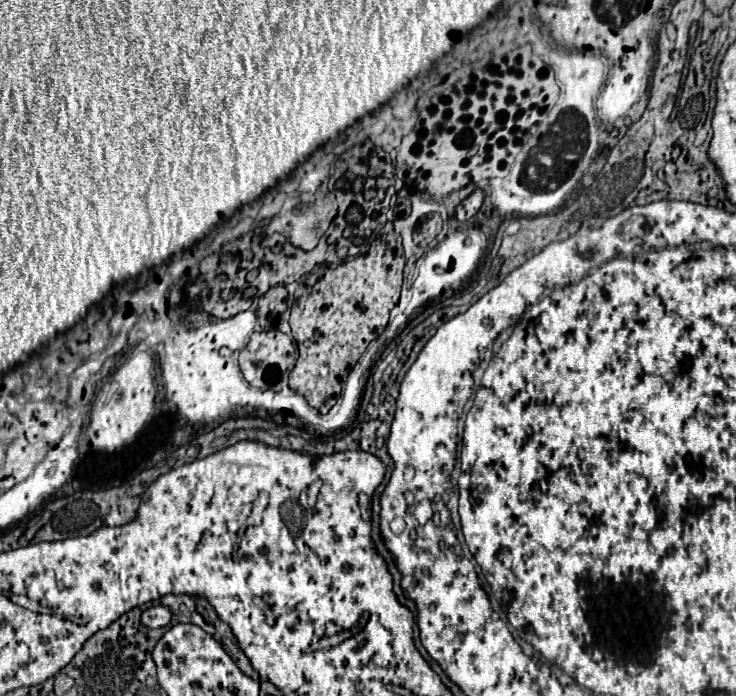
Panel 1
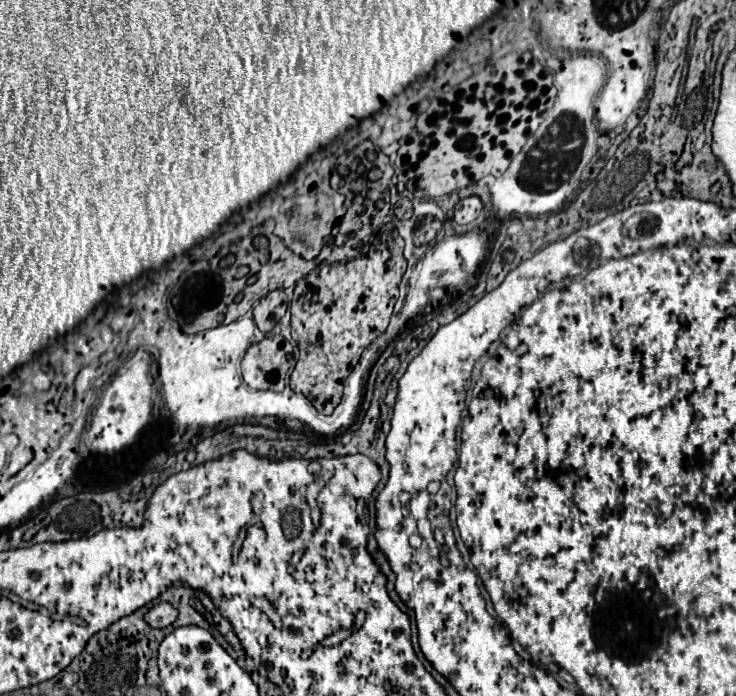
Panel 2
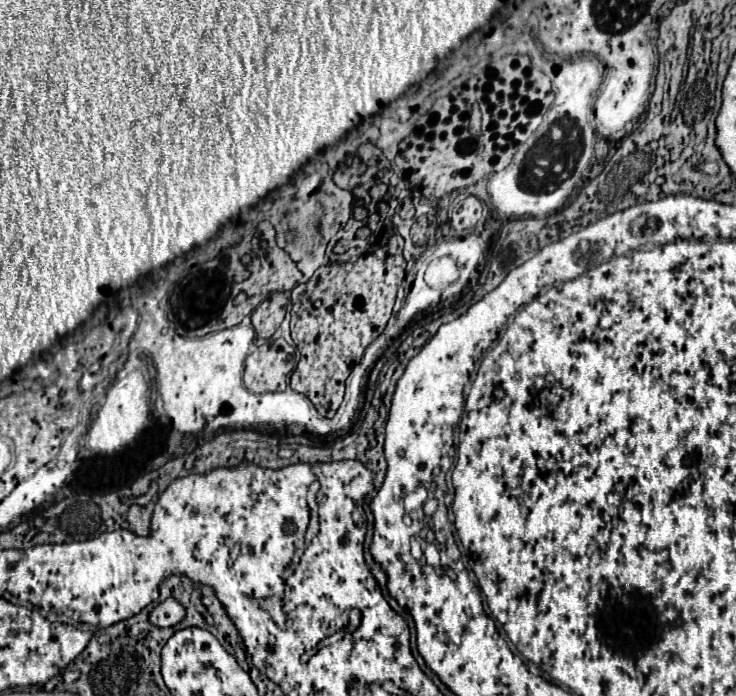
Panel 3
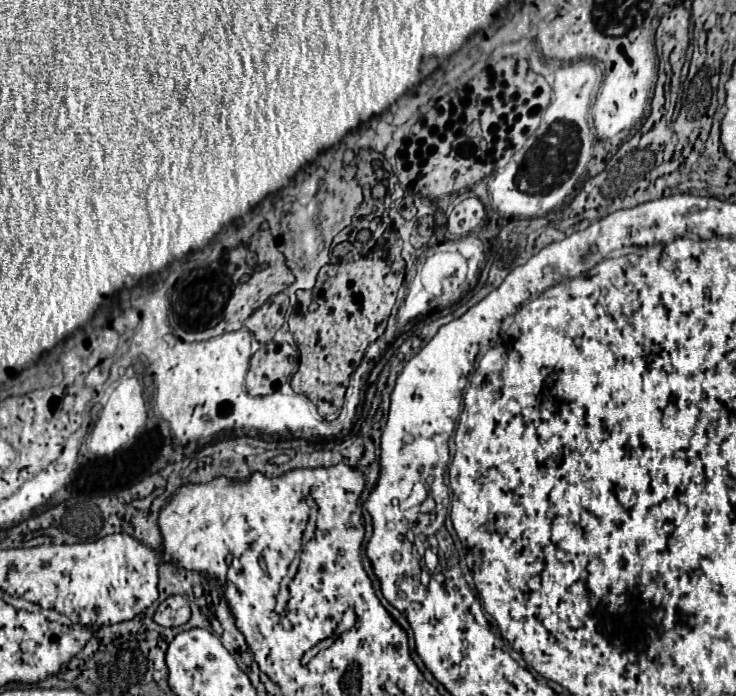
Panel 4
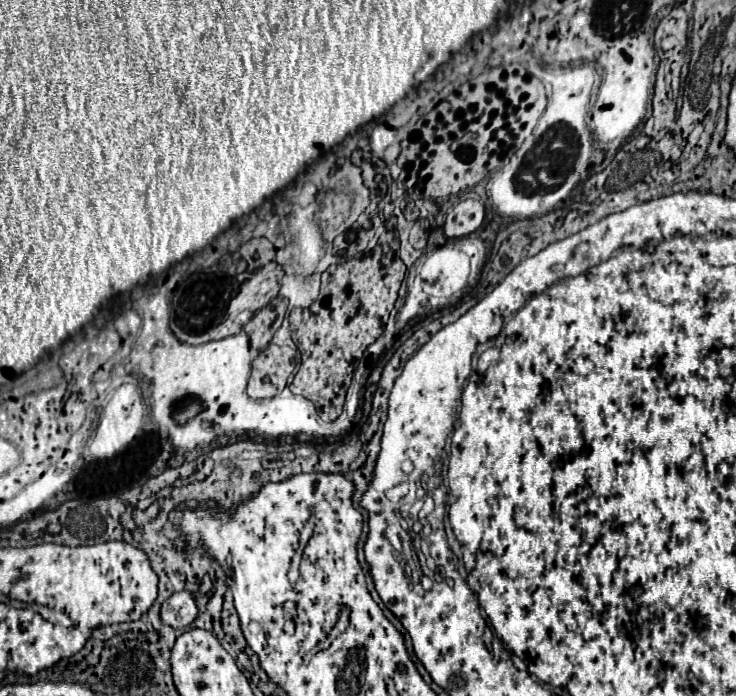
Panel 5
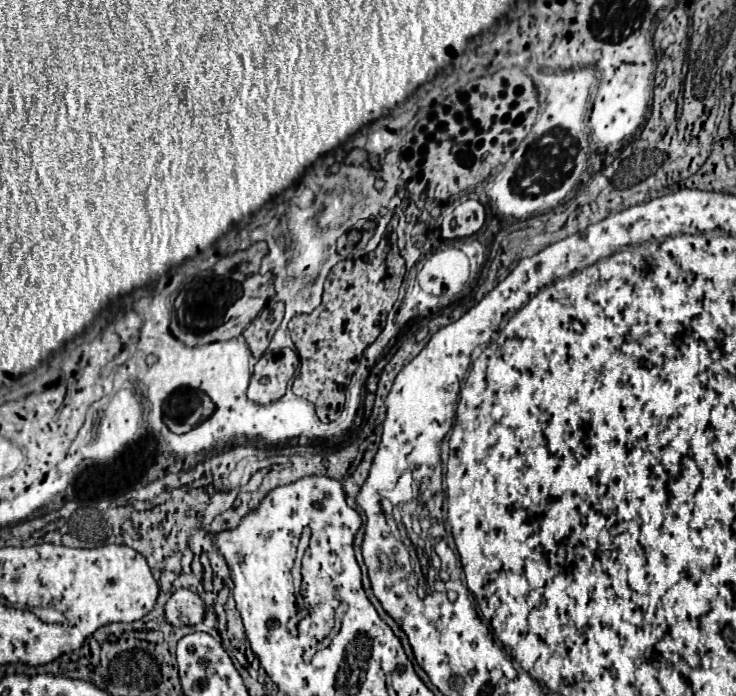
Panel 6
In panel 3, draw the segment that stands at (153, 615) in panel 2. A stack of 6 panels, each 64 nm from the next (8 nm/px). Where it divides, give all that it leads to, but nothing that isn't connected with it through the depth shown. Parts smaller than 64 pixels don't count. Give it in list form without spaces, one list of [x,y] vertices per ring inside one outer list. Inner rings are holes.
[[[168,598],[164,602],[160,602],[152,612],[150,612],[150,622],[154,626],[160,626],[160,628],[166,628],[166,626],[176,626],[180,620],[184,618],[184,608],[180,606],[178,600],[174,598]]]

